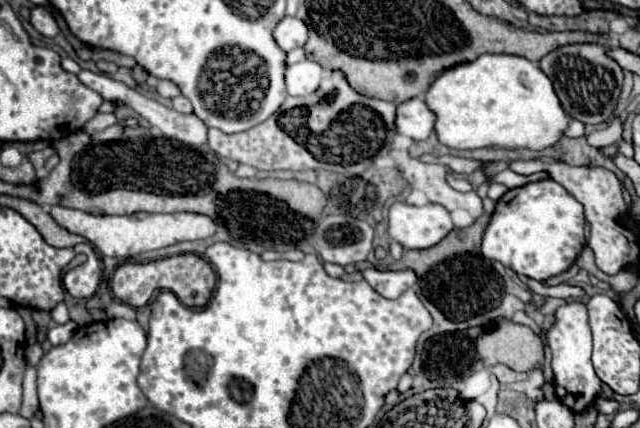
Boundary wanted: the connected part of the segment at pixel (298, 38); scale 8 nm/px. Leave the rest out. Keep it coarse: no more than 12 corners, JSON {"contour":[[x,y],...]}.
{"contour":[[285,16],[273,30],[281,50],[305,46],[307,26]]}

